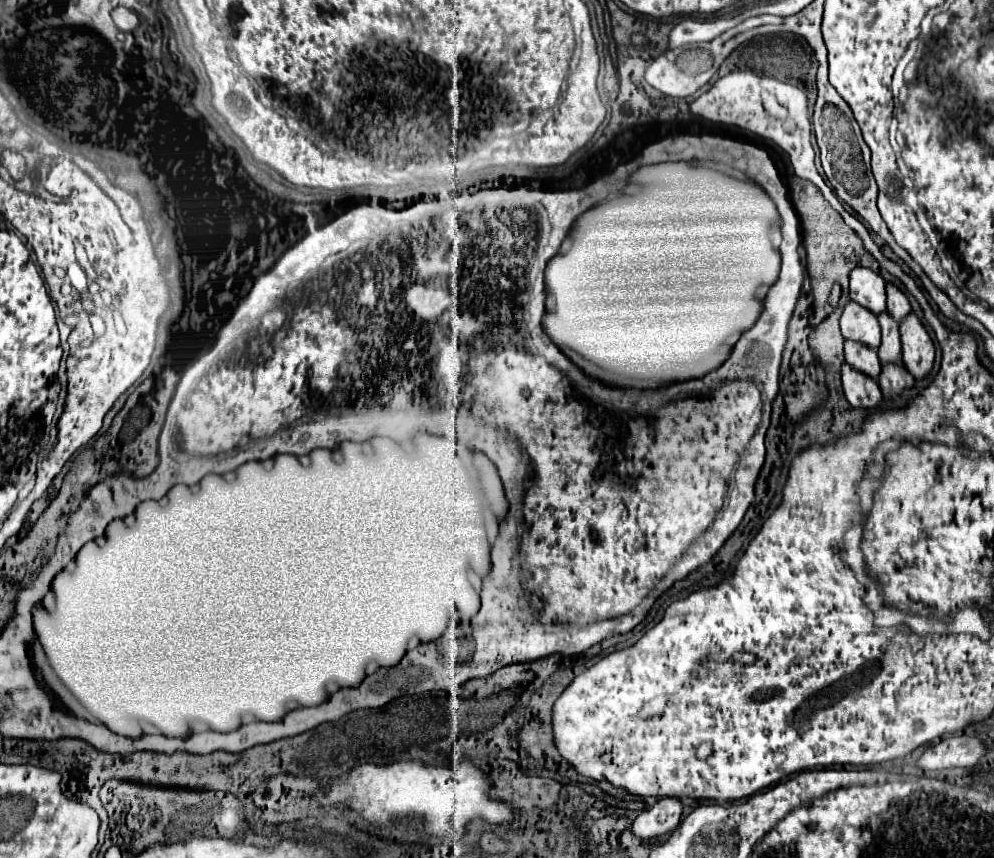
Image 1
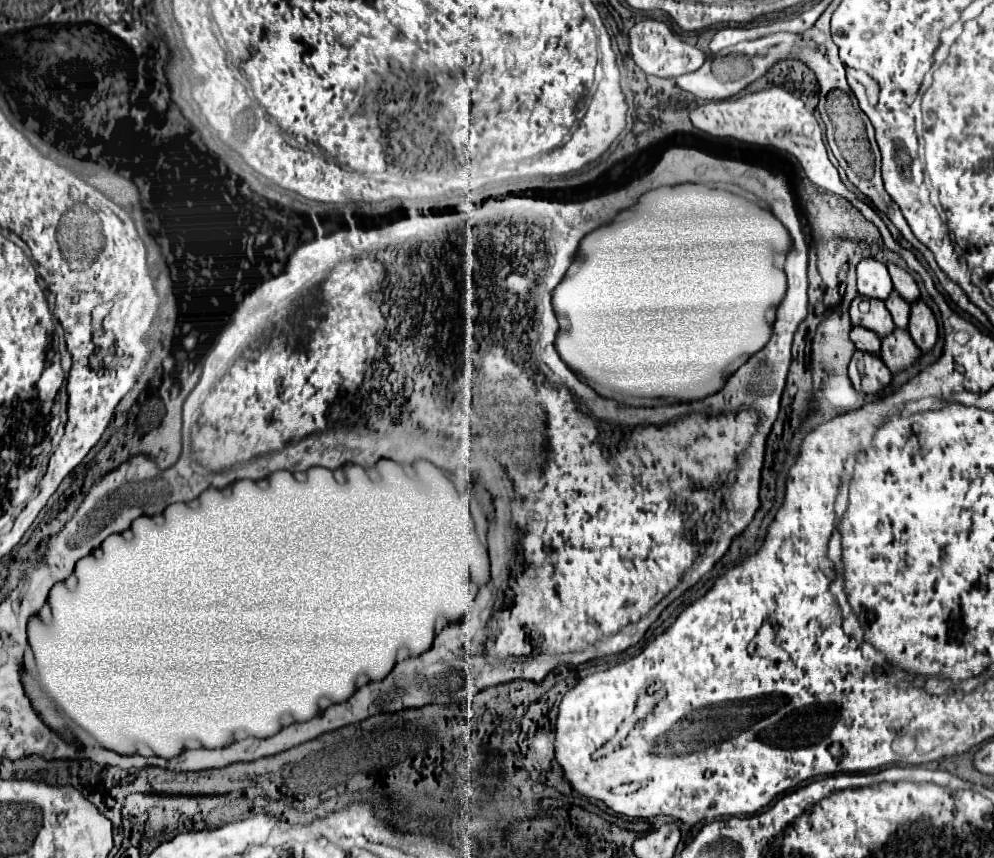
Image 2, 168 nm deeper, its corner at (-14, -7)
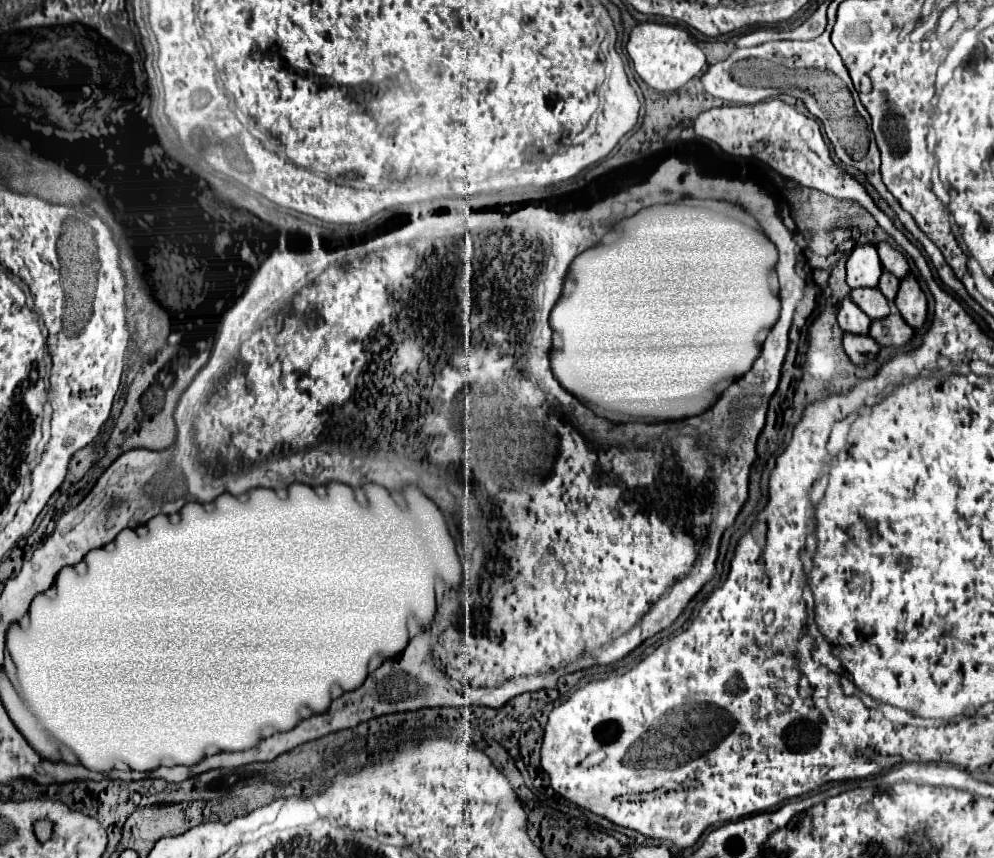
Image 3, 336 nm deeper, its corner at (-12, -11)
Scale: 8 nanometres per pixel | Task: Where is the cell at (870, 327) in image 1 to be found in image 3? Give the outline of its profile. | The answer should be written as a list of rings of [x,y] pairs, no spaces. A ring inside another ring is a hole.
[[[855,288],[855,290],[851,290],[851,298],[853,298],[853,302],[857,302],[857,306],[861,306],[861,310],[871,320],[883,318],[885,314],[891,312],[889,302],[881,294],[879,288]]]

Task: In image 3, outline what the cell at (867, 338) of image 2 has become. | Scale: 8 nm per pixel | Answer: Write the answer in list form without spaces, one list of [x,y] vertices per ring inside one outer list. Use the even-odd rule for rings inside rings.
[[[845,298],[839,306],[839,312],[837,312],[837,320],[839,320],[839,326],[841,330],[847,330],[847,332],[853,332],[853,334],[867,334],[869,332],[869,316],[861,314],[861,308],[851,300],[851,298]]]

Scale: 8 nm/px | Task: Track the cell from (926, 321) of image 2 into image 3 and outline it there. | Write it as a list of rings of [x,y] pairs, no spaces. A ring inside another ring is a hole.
[[[911,272],[905,278],[901,278],[895,306],[901,312],[901,316],[905,318],[905,322],[909,322],[911,328],[919,328],[927,318],[925,294]]]

